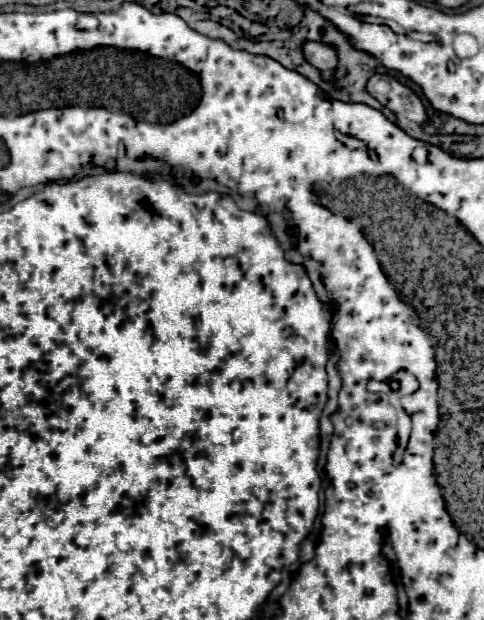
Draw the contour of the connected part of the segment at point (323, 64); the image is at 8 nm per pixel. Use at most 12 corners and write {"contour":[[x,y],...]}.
{"contour":[[306,41],[306,59],[332,79],[336,51],[330,45]]}

